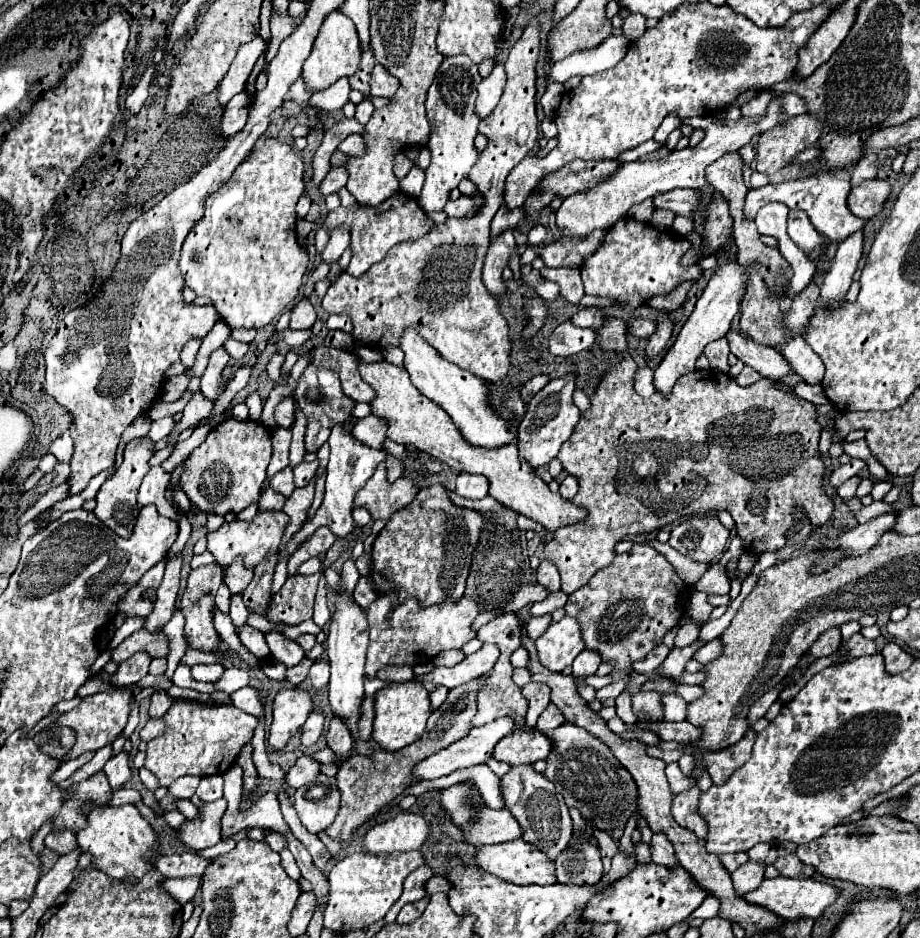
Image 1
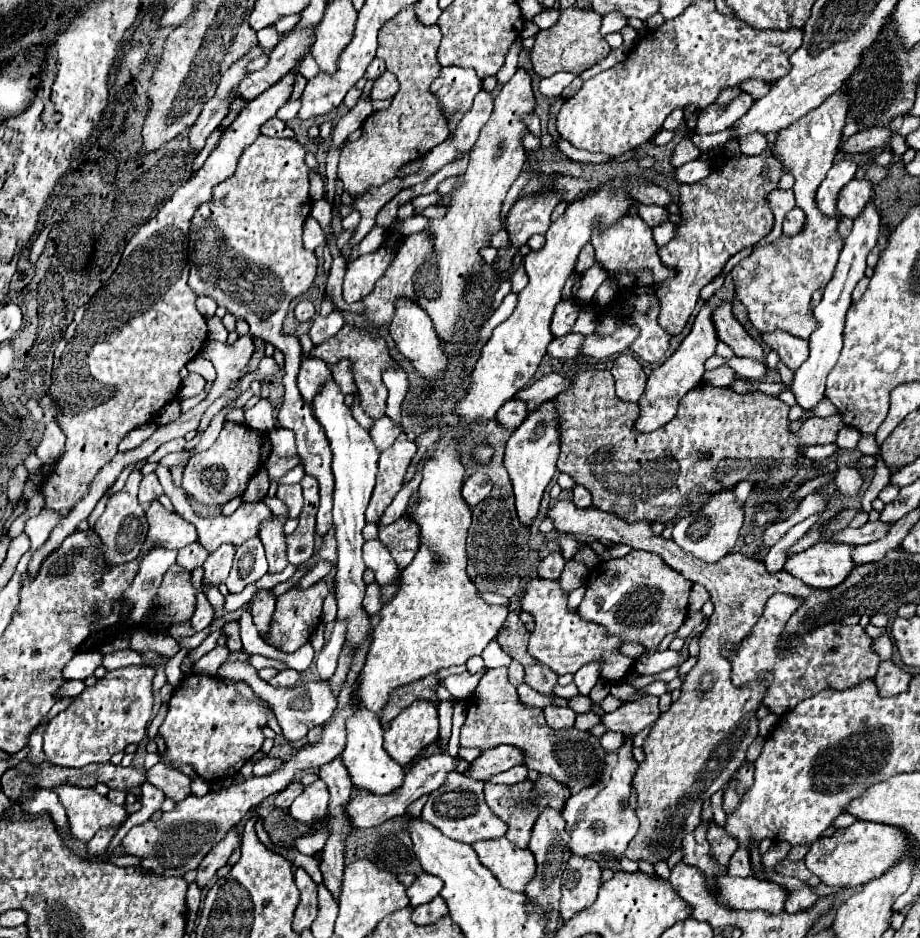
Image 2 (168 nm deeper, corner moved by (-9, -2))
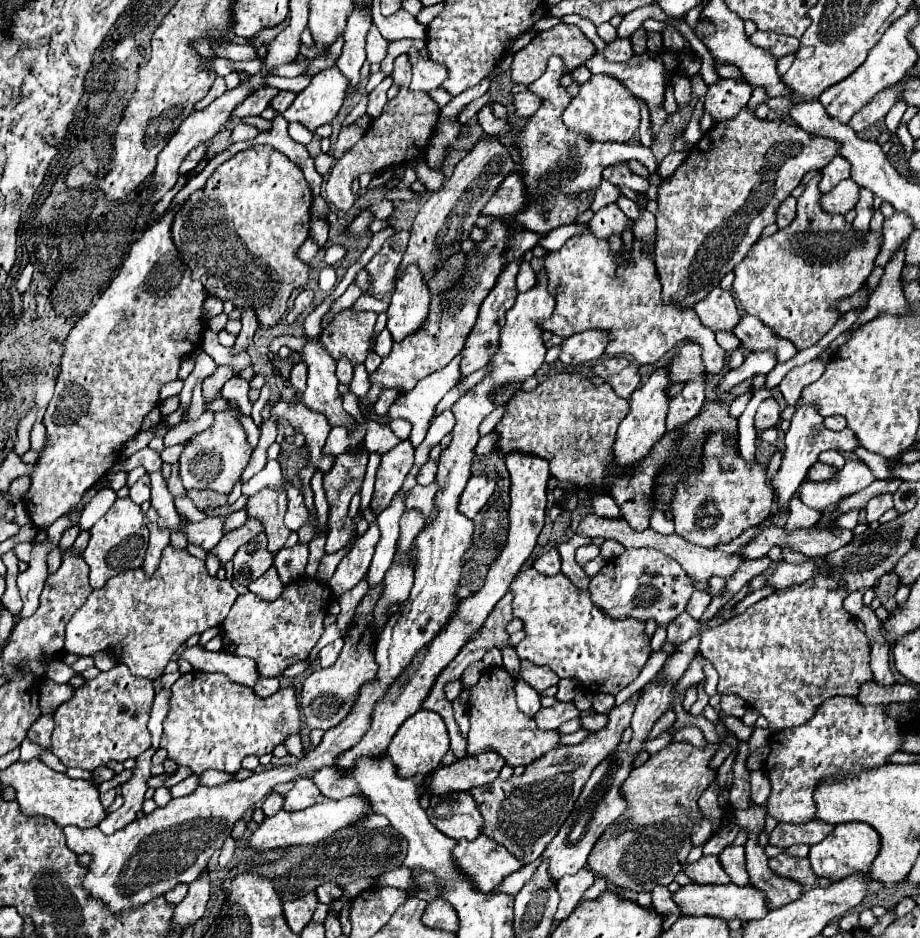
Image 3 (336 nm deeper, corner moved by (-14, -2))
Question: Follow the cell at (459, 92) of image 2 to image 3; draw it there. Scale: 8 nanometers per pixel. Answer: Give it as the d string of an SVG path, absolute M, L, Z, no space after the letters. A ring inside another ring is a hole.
M409 49L409 57L413 63L411 89L423 89L423 91L441 89L443 79L447 79L447 67L435 63L431 59L421 59L417 49Z

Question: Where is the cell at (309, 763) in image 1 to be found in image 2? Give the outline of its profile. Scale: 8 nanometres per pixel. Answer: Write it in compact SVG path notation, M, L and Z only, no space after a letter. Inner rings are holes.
M298 781L290 783L290 787L282 789L282 791L276 795L276 799L274 799L274 807L276 807L276 809L288 809L290 803L292 803L300 793L302 793L302 785L300 785Z

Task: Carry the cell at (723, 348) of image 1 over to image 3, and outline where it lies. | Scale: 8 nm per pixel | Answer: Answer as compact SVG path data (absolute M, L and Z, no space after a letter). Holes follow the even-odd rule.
M719 331L719 333L717 333L717 343L719 343L727 353L739 349L739 345L741 345L739 339L735 339L735 335L729 333L729 331Z

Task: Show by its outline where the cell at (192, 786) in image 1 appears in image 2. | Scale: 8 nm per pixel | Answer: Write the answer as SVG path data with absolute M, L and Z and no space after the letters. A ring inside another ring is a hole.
M162 763L154 765L146 773L148 773L148 783L158 787L166 799L182 801L190 795L190 781L192 781L190 777L186 777L186 775L178 777L178 771L172 771L172 769L164 767Z

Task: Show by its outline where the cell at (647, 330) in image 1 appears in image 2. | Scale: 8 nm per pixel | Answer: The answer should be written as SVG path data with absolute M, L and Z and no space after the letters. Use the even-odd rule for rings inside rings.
M632 325L618 327L610 335L598 335L594 331L594 333L586 335L586 339L580 347L580 355L596 357L596 359L604 361L604 359L610 359L610 357L622 353L624 349L628 349L636 337L638 337L638 327L632 327Z

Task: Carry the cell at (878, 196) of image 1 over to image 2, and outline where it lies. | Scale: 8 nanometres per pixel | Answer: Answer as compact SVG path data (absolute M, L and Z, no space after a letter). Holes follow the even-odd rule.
M852 179L838 193L838 199L836 199L838 213L846 215L846 217L856 217L858 211L862 211L864 203L870 201L872 191L874 191L874 187L872 187L870 181Z

